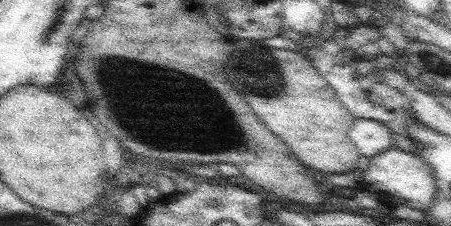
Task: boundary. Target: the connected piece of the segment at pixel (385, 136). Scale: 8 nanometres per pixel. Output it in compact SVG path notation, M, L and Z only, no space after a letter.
M355 119L353 127L349 129L351 143L359 151L361 157L375 157L393 147L393 133L389 125L373 121L373 119Z

